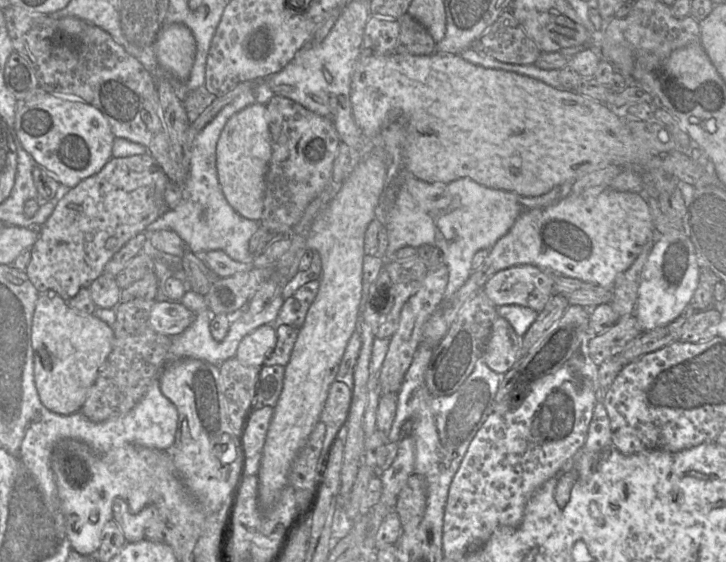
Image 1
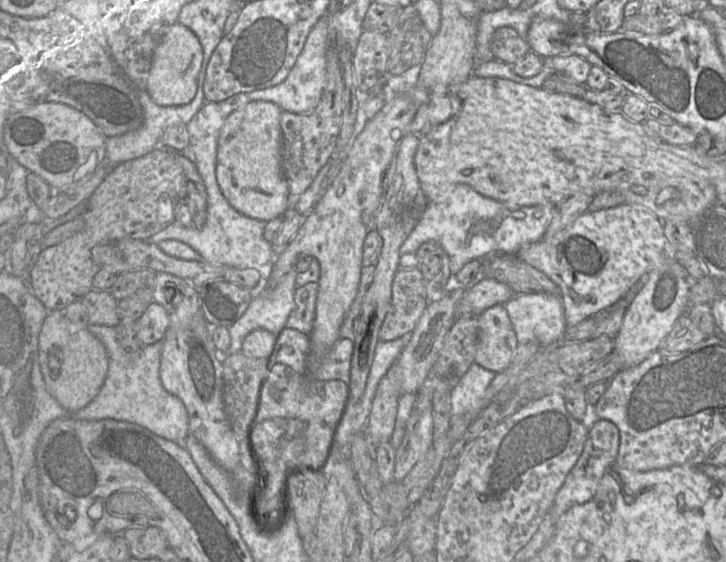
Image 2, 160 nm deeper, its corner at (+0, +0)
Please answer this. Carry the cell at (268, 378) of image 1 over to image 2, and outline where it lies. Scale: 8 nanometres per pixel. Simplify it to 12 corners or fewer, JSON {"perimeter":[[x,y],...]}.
{"perimeter":[[277,363],[256,422],[305,422],[299,465],[323,469],[350,387]]}

